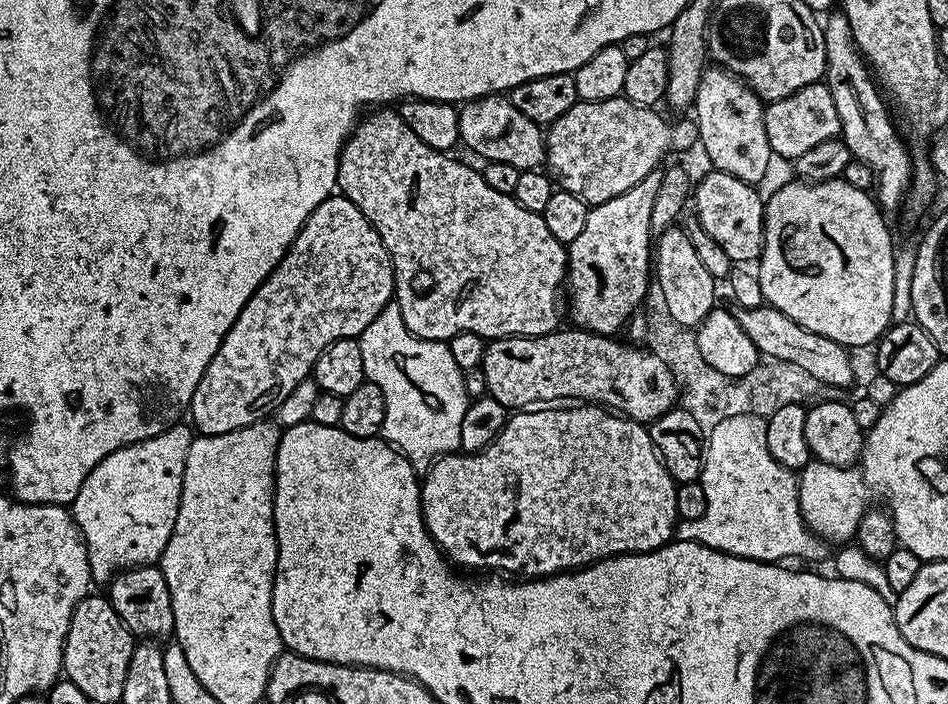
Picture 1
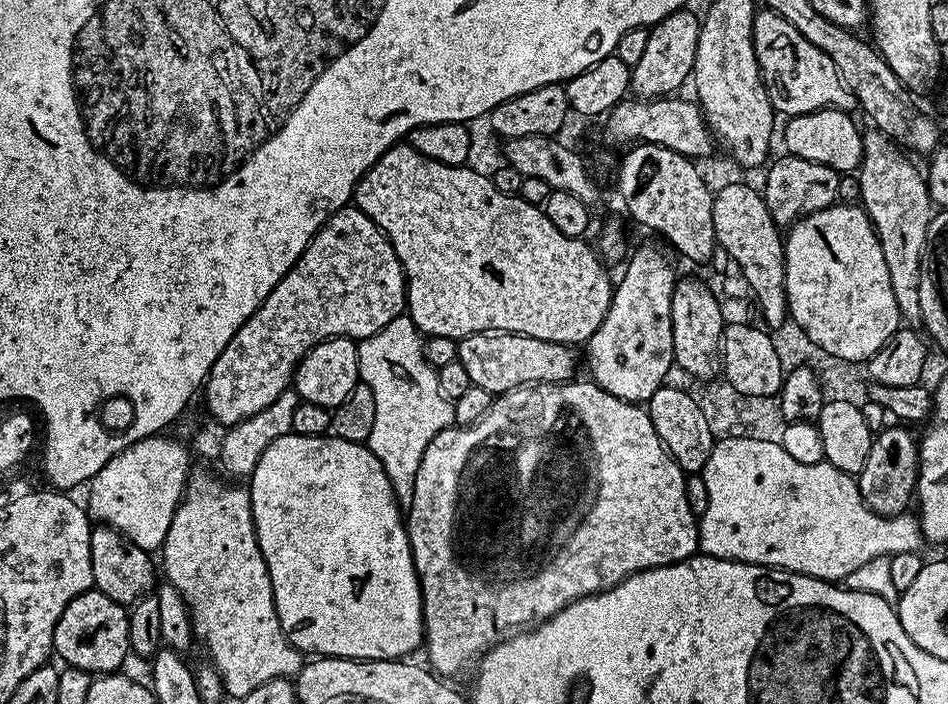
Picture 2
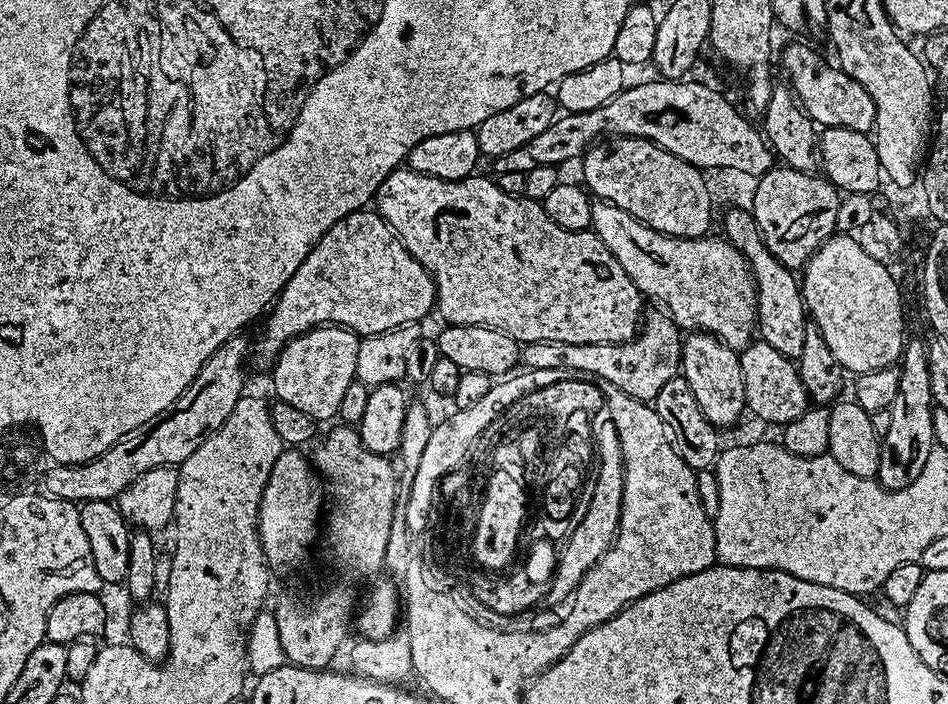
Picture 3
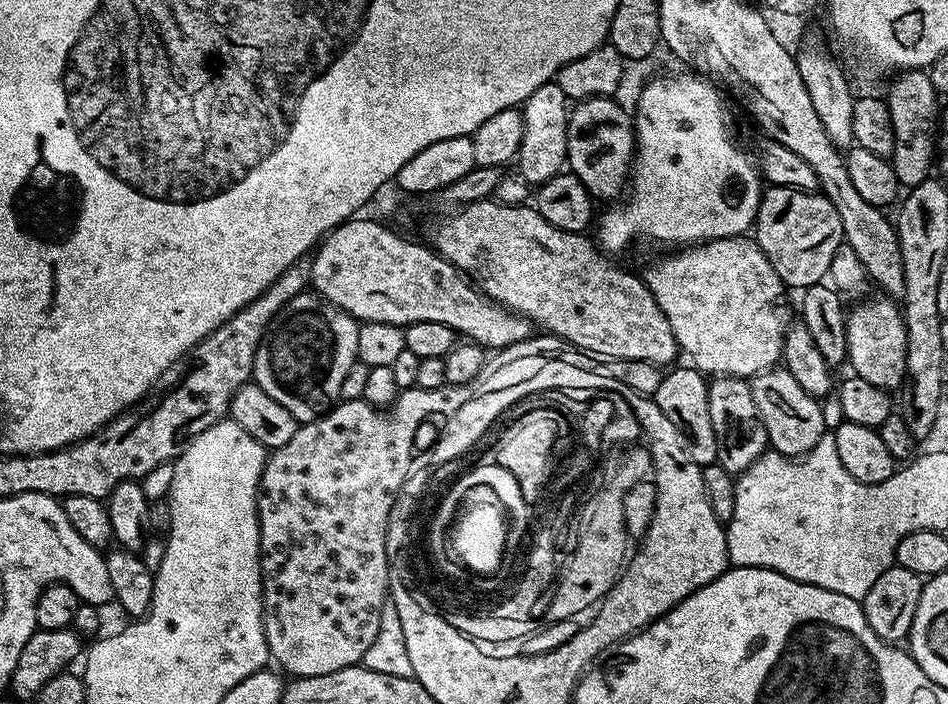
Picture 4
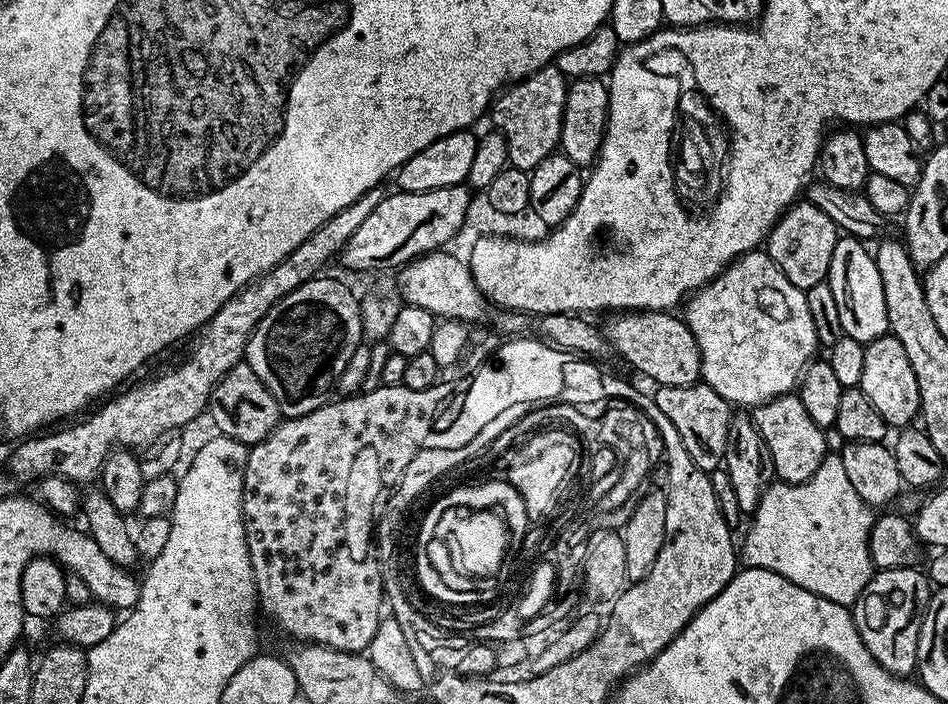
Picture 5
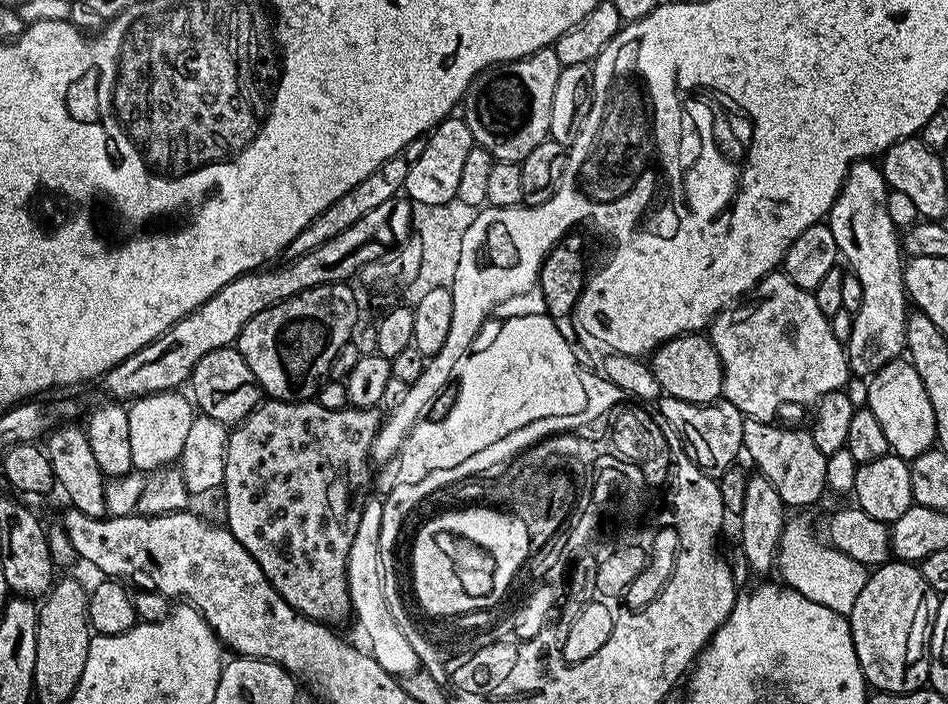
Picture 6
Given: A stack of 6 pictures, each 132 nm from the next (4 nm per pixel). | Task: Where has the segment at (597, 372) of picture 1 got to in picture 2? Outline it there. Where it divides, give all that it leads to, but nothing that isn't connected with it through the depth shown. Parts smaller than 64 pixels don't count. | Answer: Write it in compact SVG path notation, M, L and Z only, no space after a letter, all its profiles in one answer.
M475 332L459 341L456 359L460 360L463 368L470 373L472 387L493 394L503 394L534 384L562 384L573 379L577 375L576 352L575 347L558 342L546 342L542 338L530 338L517 332Z

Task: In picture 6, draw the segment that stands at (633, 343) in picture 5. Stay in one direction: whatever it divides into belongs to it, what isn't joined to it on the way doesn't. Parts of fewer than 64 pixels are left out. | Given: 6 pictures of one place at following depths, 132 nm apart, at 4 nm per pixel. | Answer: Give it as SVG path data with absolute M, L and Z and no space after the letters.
M704 334L676 336L651 353L654 378L658 378L663 395L682 398L682 402L714 404L724 394L724 371L718 350Z

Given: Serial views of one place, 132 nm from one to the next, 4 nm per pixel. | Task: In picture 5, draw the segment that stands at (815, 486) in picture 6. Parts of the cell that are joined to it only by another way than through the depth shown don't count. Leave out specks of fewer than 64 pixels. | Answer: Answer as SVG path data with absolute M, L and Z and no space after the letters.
M789 394L787 396L776 396L772 400L767 400L765 404L755 405L754 411L751 413L753 422L758 426L758 434L762 434L762 442L766 442L766 450L770 450L770 458L772 459L772 471L777 481L786 484L801 484L806 482L818 470L818 466L822 466L824 457L829 455L828 440L825 429L818 426L818 422L814 422L814 418L810 418L810 414L806 414L806 406L802 406L799 395Z

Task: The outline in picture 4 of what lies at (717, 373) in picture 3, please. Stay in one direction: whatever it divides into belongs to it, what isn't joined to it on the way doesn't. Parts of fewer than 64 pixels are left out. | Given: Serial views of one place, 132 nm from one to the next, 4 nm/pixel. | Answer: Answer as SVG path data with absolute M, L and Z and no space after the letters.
M717 376L709 379L708 401L710 423L714 425L714 438L718 442L716 463L735 478L770 448L766 426L758 414L758 406L754 406L751 383L743 376Z

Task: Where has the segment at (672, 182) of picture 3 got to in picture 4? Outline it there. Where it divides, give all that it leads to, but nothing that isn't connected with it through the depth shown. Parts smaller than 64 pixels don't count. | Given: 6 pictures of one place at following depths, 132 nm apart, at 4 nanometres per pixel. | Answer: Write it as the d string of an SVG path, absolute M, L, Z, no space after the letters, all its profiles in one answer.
M592 96L589 100L579 101L569 111L568 114L568 162L567 167L570 169L573 176L576 176L584 185L586 186L586 190L592 197L594 197L597 201L600 200L612 200L616 195L619 194L620 191L625 191L626 185L630 180L630 169L634 163L634 153L636 150L636 130L634 127L633 117L630 115L629 109L628 112L623 108L620 104L615 104L617 101L615 99L606 97L606 96Z

